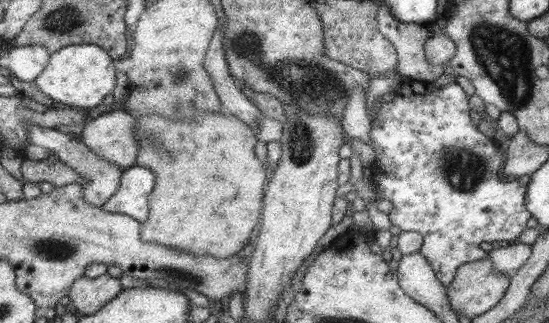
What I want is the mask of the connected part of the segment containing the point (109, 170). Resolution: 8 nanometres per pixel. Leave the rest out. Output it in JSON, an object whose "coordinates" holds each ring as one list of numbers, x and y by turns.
{"coordinates":[[26,123,26,126,29,129,31,144,50,150,52,154,60,157,60,162,69,165,82,179,86,179,86,183,80,184,80,187,82,187,85,201,89,205,102,207,118,191,120,177,122,177,123,171,116,164,100,158,100,156,95,155,83,142,79,143,75,141,73,137,60,133,56,128,38,127,38,125,30,125,30,123]]}

